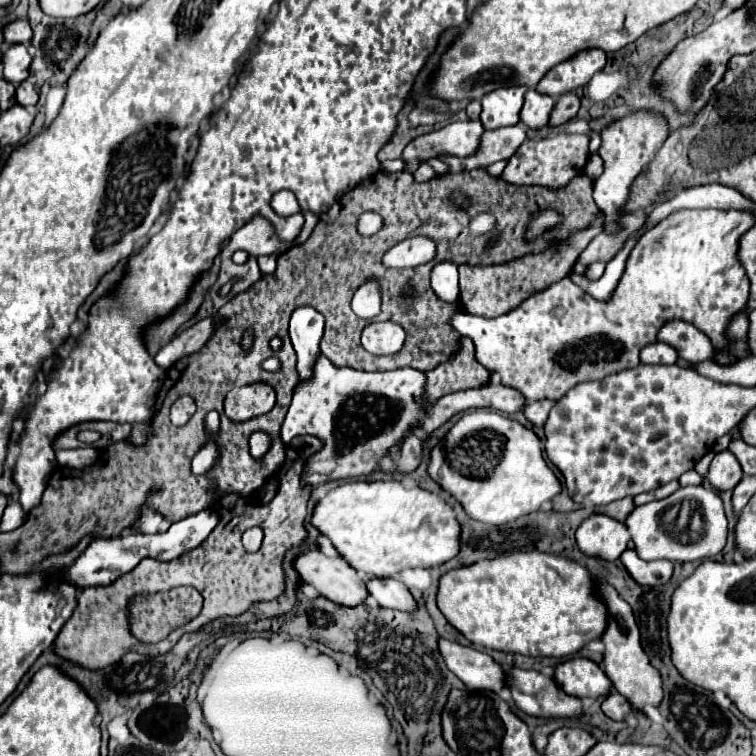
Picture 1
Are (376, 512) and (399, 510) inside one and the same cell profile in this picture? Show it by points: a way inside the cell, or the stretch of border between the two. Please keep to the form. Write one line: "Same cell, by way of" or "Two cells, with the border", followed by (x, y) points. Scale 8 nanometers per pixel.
Same cell, by way of (388, 510)

